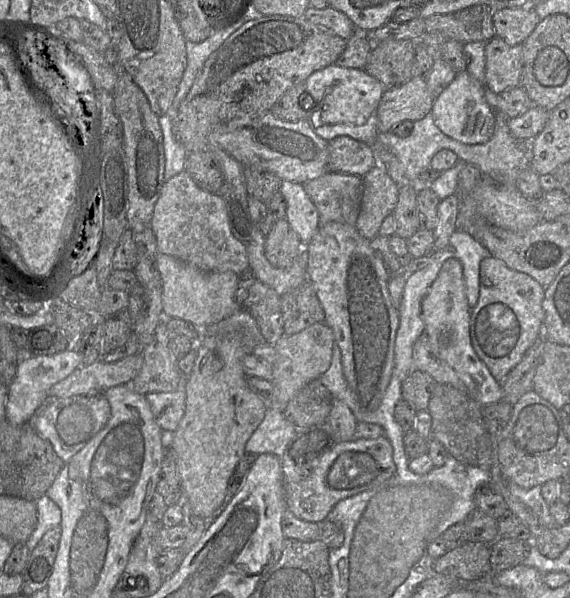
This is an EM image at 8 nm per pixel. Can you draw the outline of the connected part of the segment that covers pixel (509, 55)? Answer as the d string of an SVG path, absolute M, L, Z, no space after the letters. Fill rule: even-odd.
M494 37L485 47L485 87L499 95L520 86L522 79L522 45L511 46Z

